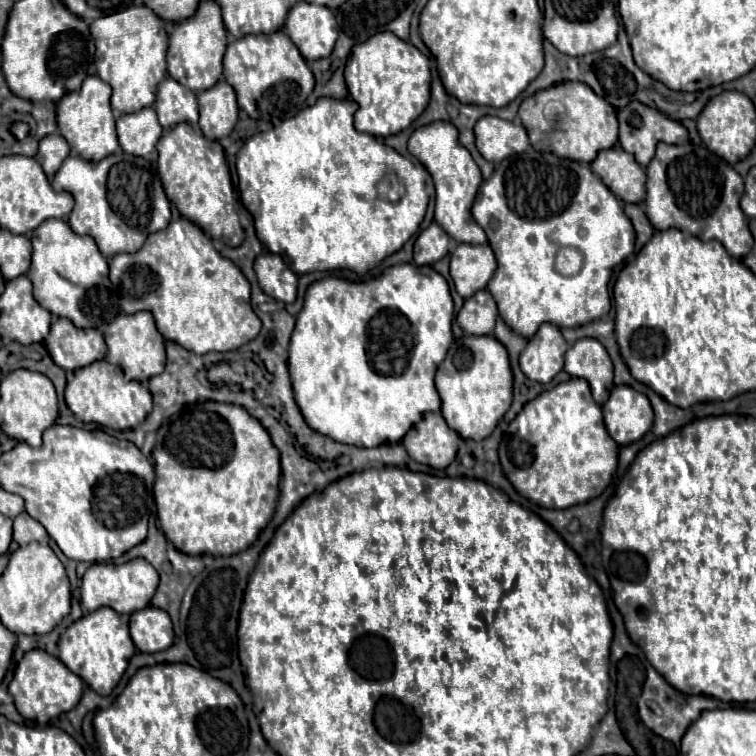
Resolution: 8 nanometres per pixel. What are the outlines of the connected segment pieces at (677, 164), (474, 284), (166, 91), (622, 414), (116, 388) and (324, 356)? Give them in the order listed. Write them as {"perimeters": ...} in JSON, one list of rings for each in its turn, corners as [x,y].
{"perimeters":[[[[659,143],[659,145],[657,145],[655,157],[653,157],[651,163],[647,165],[647,197],[645,197],[645,213],[647,213],[649,221],[653,223],[653,227],[659,229],[659,231],[663,231],[663,229],[667,229],[667,227],[679,227],[681,231],[687,231],[687,233],[691,233],[691,235],[699,235],[699,239],[719,239],[719,241],[727,247],[727,253],[729,253],[731,257],[735,257],[735,259],[743,259],[743,257],[751,251],[751,247],[753,247],[753,235],[751,235],[751,231],[749,231],[749,221],[747,221],[747,217],[743,215],[743,211],[741,211],[741,207],[739,207],[739,195],[743,195],[743,177],[741,177],[731,165],[727,165],[721,157],[717,157],[715,153],[711,153],[705,145],[693,145],[693,143],[667,145],[667,143]]],[[[461,243],[451,253],[451,277],[457,293],[465,299],[487,287],[495,269],[497,261],[489,245]]],[[[165,77],[157,87],[155,111],[165,129],[171,129],[181,121],[197,127],[199,109],[195,109],[195,93],[171,77]]],[[[617,385],[611,389],[611,395],[603,405],[603,417],[609,435],[619,445],[627,445],[649,431],[653,409],[643,393],[637,393],[627,385]]],[[[95,361],[73,373],[65,387],[65,403],[85,423],[97,423],[109,429],[133,429],[153,409],[153,399],[145,383],[125,381],[119,367],[111,367],[107,361]]],[[[399,263],[399,265],[391,265],[389,269],[385,269],[381,275],[377,275],[373,279],[351,281],[351,279],[329,275],[325,279],[311,283],[305,293],[303,309],[297,315],[297,323],[295,323],[295,329],[291,335],[291,345],[289,345],[289,373],[291,373],[291,381],[293,381],[295,401],[297,401],[299,409],[303,411],[307,425],[339,443],[357,445],[357,447],[377,447],[381,443],[399,443],[403,439],[403,435],[407,433],[407,429],[413,427],[425,411],[439,411],[439,393],[435,391],[433,377],[453,341],[451,321],[453,321],[453,299],[449,293],[449,285],[447,285],[445,277],[439,275],[431,265],[419,267],[415,263]]]]}

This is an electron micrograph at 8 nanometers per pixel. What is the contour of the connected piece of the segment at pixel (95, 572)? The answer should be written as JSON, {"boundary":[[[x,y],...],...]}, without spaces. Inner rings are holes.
{"boundary":[[[131,559],[123,565],[95,563],[87,569],[81,579],[81,607],[95,611],[99,607],[111,607],[117,613],[133,613],[149,605],[155,589],[159,585],[159,573],[145,559]]]}

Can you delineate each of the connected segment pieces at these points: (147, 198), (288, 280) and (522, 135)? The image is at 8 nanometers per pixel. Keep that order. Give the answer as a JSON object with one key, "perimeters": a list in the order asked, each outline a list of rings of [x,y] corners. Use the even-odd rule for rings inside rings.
{"perimeters":[[[[121,149],[101,163],[69,155],[55,173],[51,187],[55,191],[69,191],[75,197],[69,225],[75,233],[93,237],[105,257],[113,257],[119,251],[139,251],[145,237],[165,229],[171,219],[171,205],[155,169],[147,169],[145,161]]],[[[261,253],[253,269],[259,279],[259,287],[277,301],[293,303],[297,297],[297,275],[275,253]]],[[[489,115],[475,125],[475,145],[483,159],[491,163],[499,163],[513,153],[523,153],[530,146],[527,131],[519,123]]]]}

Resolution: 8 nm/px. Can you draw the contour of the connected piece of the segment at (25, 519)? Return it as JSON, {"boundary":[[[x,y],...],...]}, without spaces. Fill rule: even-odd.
{"boundary":[[[23,511],[13,519],[13,539],[19,545],[27,545],[31,541],[49,541],[49,535],[37,519]]]}

